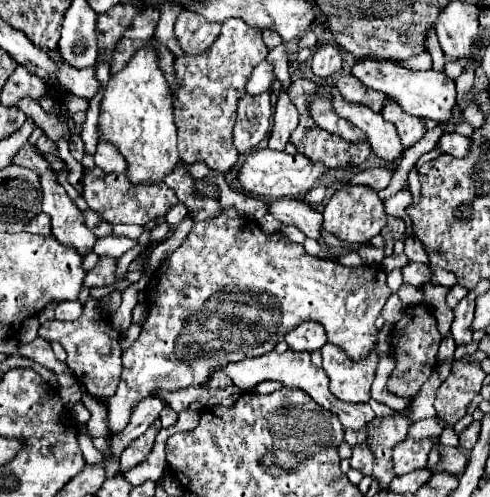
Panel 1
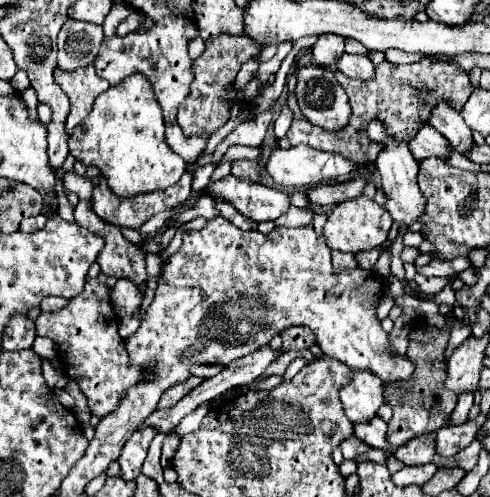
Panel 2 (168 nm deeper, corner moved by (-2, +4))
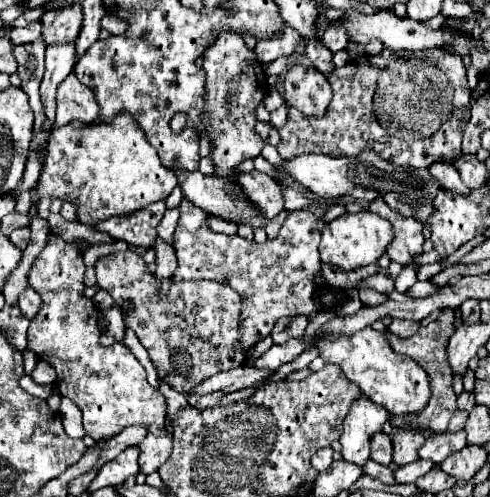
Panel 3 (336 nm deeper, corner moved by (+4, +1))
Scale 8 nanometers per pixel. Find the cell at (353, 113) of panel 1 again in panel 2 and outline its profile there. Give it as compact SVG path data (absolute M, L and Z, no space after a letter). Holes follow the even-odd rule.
M372 119L370 123L368 123L368 137L372 139L372 141L378 141L378 143L384 143L384 147L382 147L382 151L378 153L378 159L376 159L376 169L380 171L380 175L382 175L382 189L384 189L384 193L390 197L390 201L384 205L388 211L390 211L390 215L392 215L392 219L400 225L400 223L414 223L420 215L422 215L422 211L424 211L424 207L426 207L426 199L424 199L424 195L422 195L422 191L420 191L420 187L418 187L418 181L416 181L416 175L418 175L418 163L416 163L416 159L414 159L414 155L410 153L410 149L408 149L408 145L406 145L406 141L398 141L396 137L392 137L388 131L386 131L386 125L384 123L380 123L378 119Z

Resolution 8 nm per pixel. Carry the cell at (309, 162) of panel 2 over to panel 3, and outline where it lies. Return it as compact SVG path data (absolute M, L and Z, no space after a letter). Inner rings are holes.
M364 150L356 156L342 156L332 158L326 154L304 154L298 158L292 158L290 162L284 162L284 172L288 172L296 182L300 182L304 188L308 188L316 198L326 202L338 202L340 198L348 196L354 200L372 202L376 198L382 198L394 212L402 216L410 216L418 220L424 226L424 238L430 236L428 230L428 216L434 212L434 198L442 190L440 180L434 178L428 168L408 168L408 166L396 166L384 158L380 158L372 150Z

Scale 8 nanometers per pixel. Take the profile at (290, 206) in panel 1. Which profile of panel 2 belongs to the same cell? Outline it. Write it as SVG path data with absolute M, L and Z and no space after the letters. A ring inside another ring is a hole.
M228 175L210 185L210 195L230 201L242 215L254 221L276 221L290 207L286 191L278 191L250 179Z

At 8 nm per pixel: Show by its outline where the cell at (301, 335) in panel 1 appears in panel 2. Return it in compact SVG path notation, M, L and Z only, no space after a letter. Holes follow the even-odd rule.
M288 327L280 333L280 337L284 341L284 351L302 351L316 343L316 337L308 331L308 327Z

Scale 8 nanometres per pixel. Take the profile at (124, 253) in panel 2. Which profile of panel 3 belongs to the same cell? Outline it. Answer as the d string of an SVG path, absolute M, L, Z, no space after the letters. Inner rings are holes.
M134 250L100 258L96 264L96 278L98 286L110 292L114 304L122 308L124 324L148 350L158 378L176 392L188 394L206 378L244 364L248 352L238 346L242 298L230 286L214 280L158 280Z

